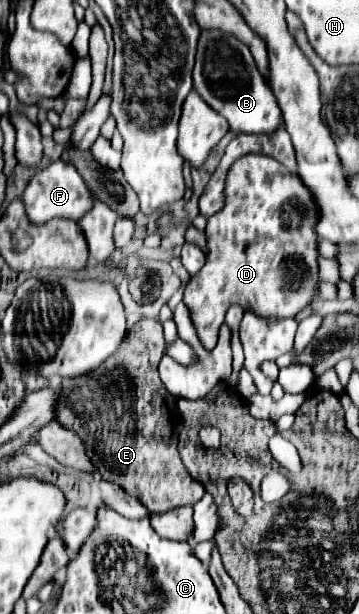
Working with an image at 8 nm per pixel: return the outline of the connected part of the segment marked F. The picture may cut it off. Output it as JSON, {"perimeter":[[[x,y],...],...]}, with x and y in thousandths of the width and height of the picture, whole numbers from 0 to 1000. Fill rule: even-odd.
{"perimeter":[[[123,226],[120,239],[134,254],[120,254],[111,277],[103,277],[86,287],[70,313],[58,316],[64,336],[70,336],[70,349],[75,349],[86,365],[120,365],[120,362],[136,362],[142,355],[220,358],[253,339],[248,306],[237,303],[231,290],[209,277],[209,270],[198,270],[198,267],[187,267],[170,259],[181,235],[156,233],[148,226]]]}

